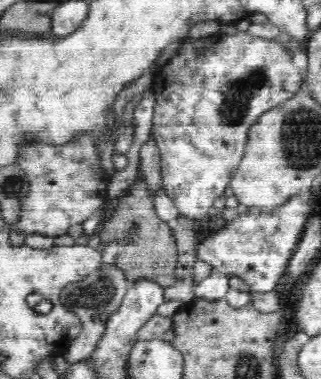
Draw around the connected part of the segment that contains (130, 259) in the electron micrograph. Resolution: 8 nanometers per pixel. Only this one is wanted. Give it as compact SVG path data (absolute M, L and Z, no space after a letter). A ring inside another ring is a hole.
M146 180L133 183L117 202L117 208L108 212L99 232L102 244L118 242L119 251L111 262L113 268L125 275L127 284L149 281L163 287L176 284L177 244L169 224L155 213L153 195Z

